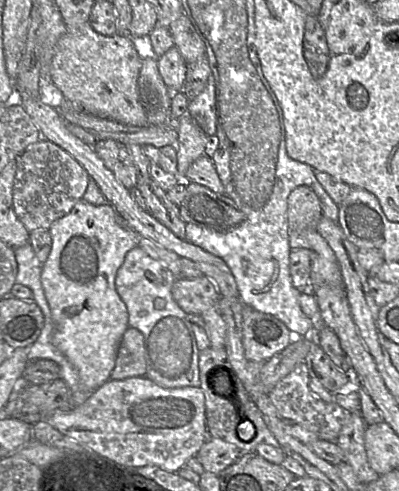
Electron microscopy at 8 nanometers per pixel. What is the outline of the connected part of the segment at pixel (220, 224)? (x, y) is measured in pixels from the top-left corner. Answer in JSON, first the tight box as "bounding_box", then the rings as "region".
{"bounding_box":[178,183,246,232],"region":[[[185,183],[185,194],[178,207],[180,217],[186,223],[216,232],[227,232],[246,218],[231,198],[200,184]]]}

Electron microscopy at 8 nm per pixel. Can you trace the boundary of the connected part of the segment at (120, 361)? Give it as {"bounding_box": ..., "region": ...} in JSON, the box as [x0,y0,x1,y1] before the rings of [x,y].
{"bounding_box":[110,327,146,380],"region":[[[129,327],[121,339],[110,379],[124,380],[132,377],[144,377],[145,374],[146,361],[143,335],[137,329]]]}

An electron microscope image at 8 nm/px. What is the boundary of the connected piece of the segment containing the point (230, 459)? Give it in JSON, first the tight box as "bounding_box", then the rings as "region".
{"bounding_box":[196,439,241,475],"region":[[[207,439],[196,457],[204,470],[219,475],[241,455],[238,449],[220,440]]]}

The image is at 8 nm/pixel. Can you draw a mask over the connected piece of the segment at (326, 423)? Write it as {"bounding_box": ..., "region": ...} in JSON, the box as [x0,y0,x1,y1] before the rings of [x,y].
{"bounding_box":[268,363,351,442],"region":[[[301,363],[275,385],[268,394],[268,398],[281,418],[297,422],[307,430],[314,432],[319,440],[336,442],[351,413],[335,402],[328,403],[315,396],[311,392],[309,383],[309,371]]]}

